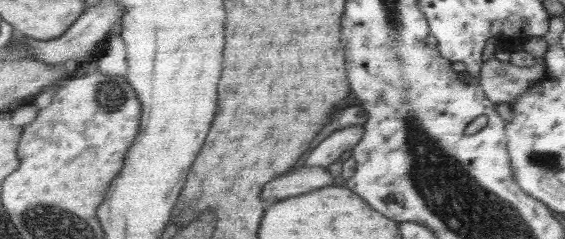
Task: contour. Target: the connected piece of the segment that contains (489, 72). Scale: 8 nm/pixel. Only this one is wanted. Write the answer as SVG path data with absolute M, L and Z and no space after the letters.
M543 57L536 59L532 67L519 67L496 58L490 59L482 66L479 85L485 91L485 97L492 102L509 103L521 97L524 90L544 76L547 67Z

